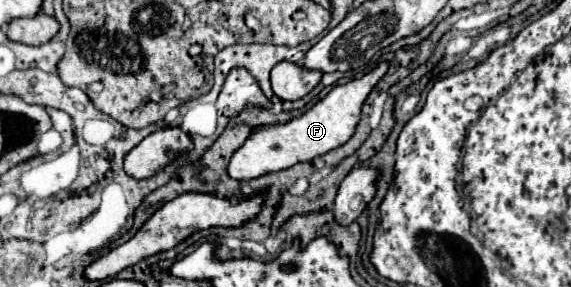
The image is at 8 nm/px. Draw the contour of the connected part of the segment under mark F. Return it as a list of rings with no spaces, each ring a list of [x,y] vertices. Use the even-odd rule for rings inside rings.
[[[382,62],[372,72],[364,74],[360,80],[350,80],[346,84],[340,84],[332,88],[322,100],[318,100],[310,110],[300,114],[298,118],[292,118],[284,124],[270,124],[270,126],[256,126],[252,128],[252,134],[246,138],[246,142],[232,154],[226,170],[228,176],[234,180],[252,180],[268,172],[286,170],[298,162],[312,160],[320,154],[326,154],[342,144],[346,144],[360,120],[360,108],[370,94],[370,90],[376,86],[376,82],[386,74],[388,62]]]

